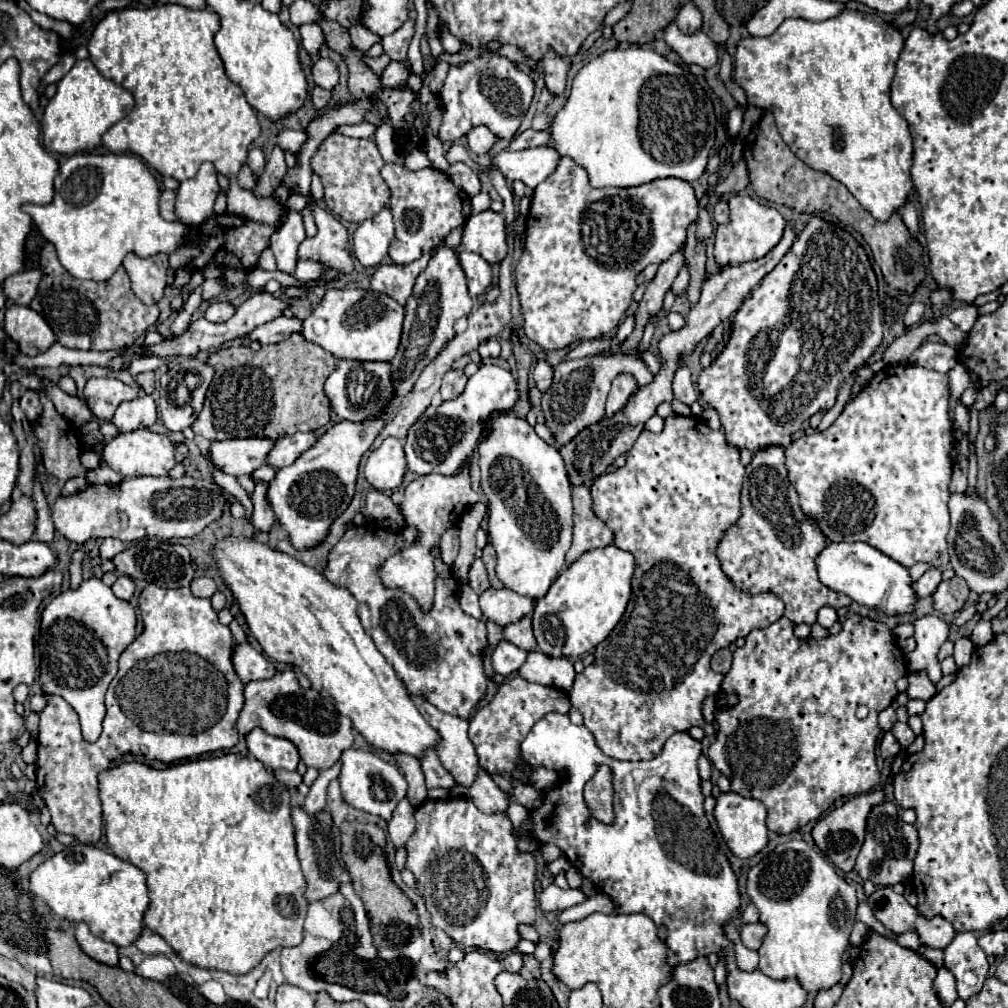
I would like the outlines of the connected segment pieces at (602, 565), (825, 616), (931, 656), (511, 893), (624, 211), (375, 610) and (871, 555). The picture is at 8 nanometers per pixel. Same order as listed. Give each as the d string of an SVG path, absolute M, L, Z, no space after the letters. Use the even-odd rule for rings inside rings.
M616 546L596 548L582 554L550 586L548 594L536 602L532 614L538 648L554 658L580 658L594 650L620 622L630 600L630 580L634 574L634 556ZM556 616L558 620L546 620Z
M822 608L820 612L818 612L818 622L824 626L824 628L830 628L834 622L836 622L838 618L836 618L836 610L832 610L832 608Z
M922 616L914 622L914 638L916 638L916 650L908 654L908 670L926 670L932 684L938 684L942 678L940 664L936 660L936 654L940 646L948 638L948 624L936 616Z
M470 798L424 800L416 808L416 830L406 842L406 868L416 878L416 888L426 900L432 924L444 930L458 946L474 946L490 952L512 952L520 942L520 924L534 924L536 920L536 862L532 854L516 852L516 836L506 814L484 814Z
M562 158L560 164L556 166L556 170L552 172L552 176L548 176L548 180L544 180L542 184L538 184L534 188L530 214L528 214L528 220L526 220L526 242L524 242L522 256L520 256L516 270L514 270L522 318L524 318L524 324L522 324L524 334L544 350L560 350L560 348L566 348L570 344L582 342L582 340L600 338L602 334L608 334L610 330L614 330L626 318L626 310L628 310L628 306L632 302L632 294L636 290L636 276L648 264L662 264L664 260L668 260L668 256L672 256L672 252L678 252L680 248L684 248L686 246L686 230L696 220L696 216L698 216L698 200L694 196L690 182L686 182L686 180L662 178L662 180L654 180L654 182L648 182L648 184L642 184L642 186L634 186L634 188L602 188L602 190L596 190L596 188L590 188L584 168L574 164L570 158Z
M376 524L350 526L328 554L324 576L332 584L346 586L360 602L358 616L364 624L364 632L368 632L388 664L392 664L394 672L404 680L410 694L426 698L446 714L468 718L472 708L482 700L488 684L480 656L486 646L486 628L480 620L462 612L458 604L458 584L442 562L440 552L436 550L438 580L434 608L430 612L422 612L406 592L384 588L378 578L378 566L396 554L402 544L412 544L414 540L416 530L412 528L410 532L398 534Z
M864 542L828 544L816 558L816 564L818 564L820 582L830 590L846 594L854 602L864 604L866 608L872 608L874 612L884 616L916 614L918 596L914 590L914 578L910 576L908 568L904 568L900 562L892 560L890 556L882 554L880 550L872 548L870 544Z

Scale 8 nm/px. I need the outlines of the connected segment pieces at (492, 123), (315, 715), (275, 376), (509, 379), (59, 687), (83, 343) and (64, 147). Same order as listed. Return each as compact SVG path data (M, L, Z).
M490 40L488 44L480 44L480 46L488 48L490 52L480 54L478 58L464 62L460 66L450 64L448 78L442 90L438 92L440 102L444 106L444 116L438 130L438 138L442 142L456 142L462 136L466 136L474 126L480 126L480 124L488 126L490 132L496 134L498 138L512 140L514 134L518 132L524 112L530 106L532 94L534 94L532 78L522 70L518 70L518 66L510 62L506 56L498 54L498 50L502 48L498 40Z
M290 668L284 672L276 672L276 676L268 680L256 680L244 686L244 708L236 724L242 736L246 736L252 728L260 726L272 736L290 740L298 748L304 764L316 770L334 766L342 750L350 748L354 742L352 722L336 712L330 702L322 700L322 696L314 688L304 690Z
M298 332L284 342L260 346L256 352L244 344L222 348L210 354L208 364L214 366L216 376L206 392L204 410L192 424L192 430L210 442L250 436L278 440L296 432L318 430L330 420L324 382L334 372L336 358L304 340Z
M480 366L480 370L468 380L466 390L458 398L442 402L438 408L428 408L408 430L408 440L404 446L408 470L416 474L456 474L464 460L472 458L472 452L482 438L492 414L510 410L516 398L516 380L508 370L500 366Z
M90 578L78 590L68 590L52 598L42 612L38 648L42 654L38 684L46 694L62 696L78 714L82 736L96 742L106 716L104 696L108 684L118 674L120 654L136 640L136 610L120 600L100 580Z
M44 244L40 250L40 270L42 280L38 284L36 298L30 302L30 308L44 316L58 342L66 348L116 350L132 344L158 320L158 306L142 304L130 290L130 278L124 266L120 266L106 282L78 280L62 268L54 246Z
M78 60L72 70L58 82L56 96L48 102L42 116L42 142L50 152L58 154L78 154L92 152L100 146L102 134L122 120L134 108L134 96L116 84L114 80L104 78L94 64L86 60Z

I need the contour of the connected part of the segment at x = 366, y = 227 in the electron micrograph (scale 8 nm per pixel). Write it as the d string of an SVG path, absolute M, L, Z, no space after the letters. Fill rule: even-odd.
M388 208L380 210L374 218L360 222L358 230L354 232L354 256L358 258L358 262L362 266L378 266L382 262L382 258L388 252L388 244L394 238L394 222L392 222L392 214Z

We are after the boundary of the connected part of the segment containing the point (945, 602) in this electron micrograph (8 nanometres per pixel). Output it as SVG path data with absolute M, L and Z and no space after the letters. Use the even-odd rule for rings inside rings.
M954 576L952 580L942 582L934 592L934 608L944 616L952 618L966 606L968 594L970 594L968 584L962 578Z

